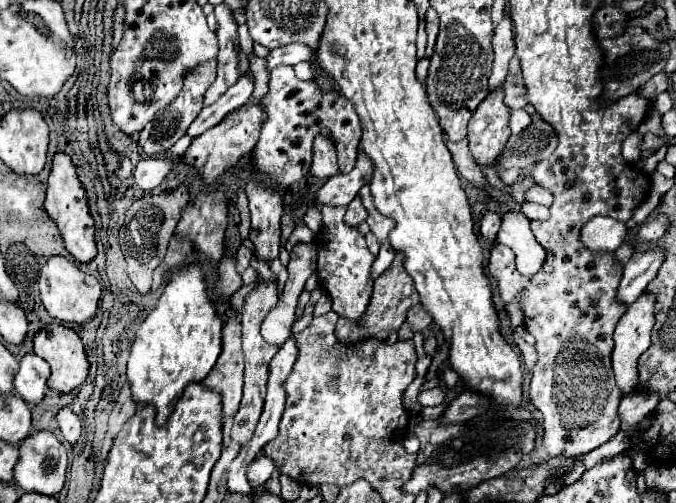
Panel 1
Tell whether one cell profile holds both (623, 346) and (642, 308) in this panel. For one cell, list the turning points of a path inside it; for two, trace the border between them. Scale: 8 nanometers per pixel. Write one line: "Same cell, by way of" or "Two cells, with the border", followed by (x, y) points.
Same cell, by way of (627, 327)

